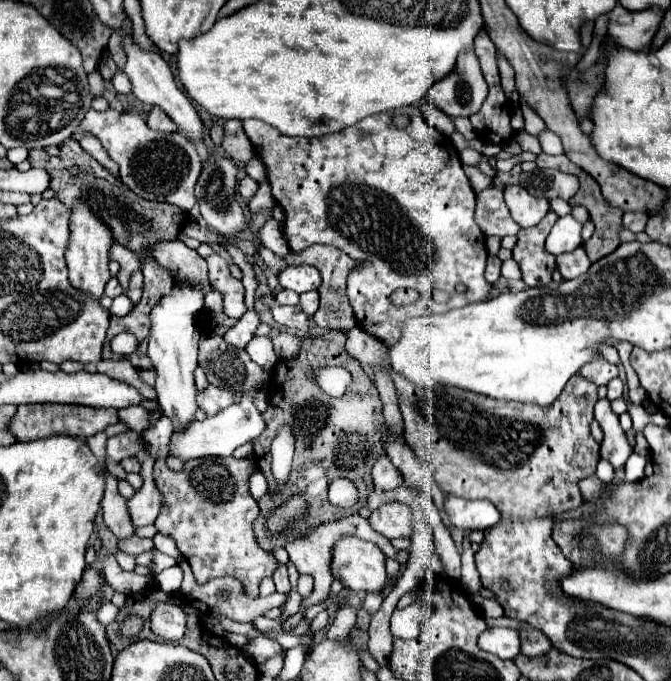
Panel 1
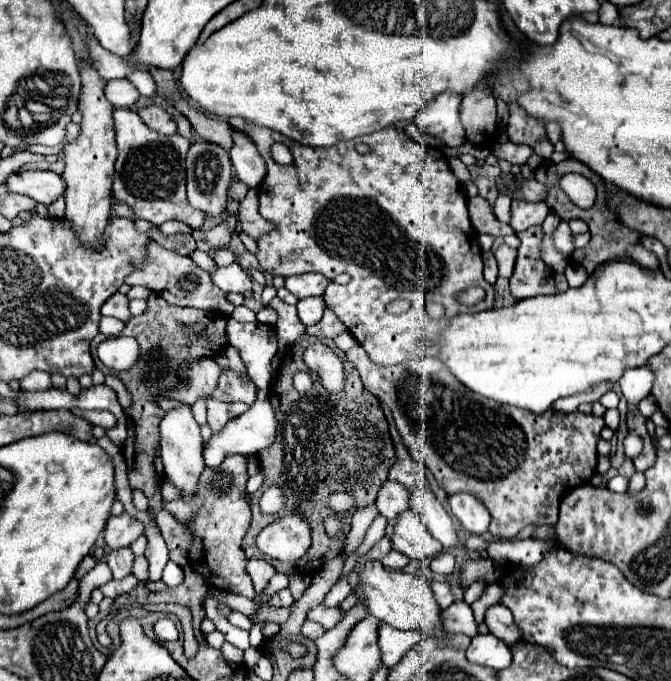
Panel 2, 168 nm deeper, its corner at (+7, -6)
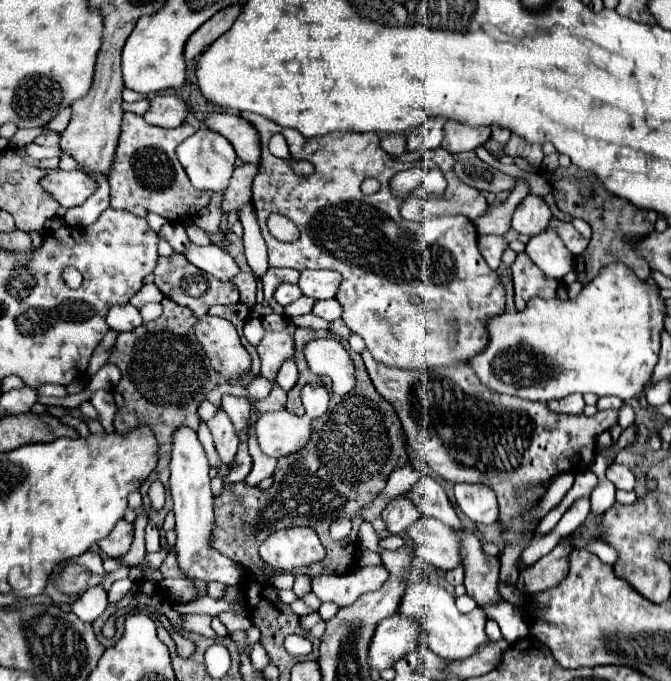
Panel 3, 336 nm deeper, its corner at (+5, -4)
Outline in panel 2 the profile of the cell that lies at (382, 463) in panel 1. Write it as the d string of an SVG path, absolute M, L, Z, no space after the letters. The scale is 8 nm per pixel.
M391 481L383 483L383 487L379 489L379 495L377 495L377 509L387 521L395 519L397 515L401 515L403 511L409 509L409 491Z

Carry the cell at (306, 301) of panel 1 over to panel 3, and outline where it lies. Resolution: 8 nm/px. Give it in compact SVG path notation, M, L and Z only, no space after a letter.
M325 299L325 301L317 301L311 309L313 315L325 319L325 321L333 321L341 317L341 305L337 303L337 299Z

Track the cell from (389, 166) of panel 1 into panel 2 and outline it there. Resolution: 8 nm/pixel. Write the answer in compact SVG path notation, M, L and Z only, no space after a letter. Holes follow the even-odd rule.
M231 117L231 119L229 119L229 125L231 125L233 129L237 129L237 131L247 133L247 135L253 139L253 143L257 145L261 157L263 157L265 163L267 163L267 175L265 175L263 183L259 185L259 189L257 189L257 193L259 193L259 213L261 213L265 219L273 221L273 223L277 225L277 229L271 231L271 233L263 233L263 235L257 239L257 247L259 247L259 251L257 251L257 261L259 261L259 265L261 265L267 273L271 273L271 275L291 277L291 275L297 275L297 273L315 271L315 273L323 273L327 279L331 279L329 285L327 285L327 291L325 291L325 295L323 295L327 307L329 307L331 311L335 311L335 315L345 323L345 327L353 333L353 337L359 341L359 345L365 347L367 355L369 355L377 365L397 365L397 363L403 363L403 361L440 359L439 341L437 341L437 339L439 339L441 331L449 325L449 321L451 321L455 315L467 313L467 311L477 313L477 311L493 309L495 293L493 293L493 287L483 279L481 247L479 247L479 241L477 241L479 233L471 227L471 221L469 221L469 213L467 213L467 205L465 205L465 203L467 203L467 201L465 201L465 189L463 189L463 185L459 183L459 179L451 173L449 163L445 161L443 155L437 155L437 153L433 153L431 149L421 147L419 143L411 141L411 139L403 133L403 129L395 129L395 127L387 127L387 131L375 131L375 133L371 133L371 135L361 135L359 139L351 139L351 141L337 143L335 147L307 147L307 145L301 145L301 143L297 143L297 141L293 141L293 139L287 139L285 135L281 135L281 133L277 133L277 131L273 131L273 129L267 129L267 127L249 123L249 121L243 119L243 117ZM273 143L283 143L283 145L289 147L289 151L291 151L291 155L293 155L293 159L295 159L293 165L279 165L279 163L275 163L275 161L271 159L271 145L273 145ZM355 143L367 143L367 145L371 147L371 153L367 153L367 155L357 153ZM337 275L349 275L349 281L347 281L347 283L335 283L335 277L337 277ZM469 287L483 287L485 293L487 293L485 299L479 301L479 303L475 303L475 305L463 305L463 303L459 303L459 301L457 301L457 295L459 295L461 291L469 289ZM395 299L409 299L409 301L411 301L409 311L405 311L405 313L401 313L401 315L391 315L391 313L387 313L387 305L389 305L391 301L395 301ZM429 301L441 303L441 305L445 307L445 315L443 315L441 319L431 319L431 317L429 317L429 313L427 313L427 309L425 309L425 305L427 305Z

